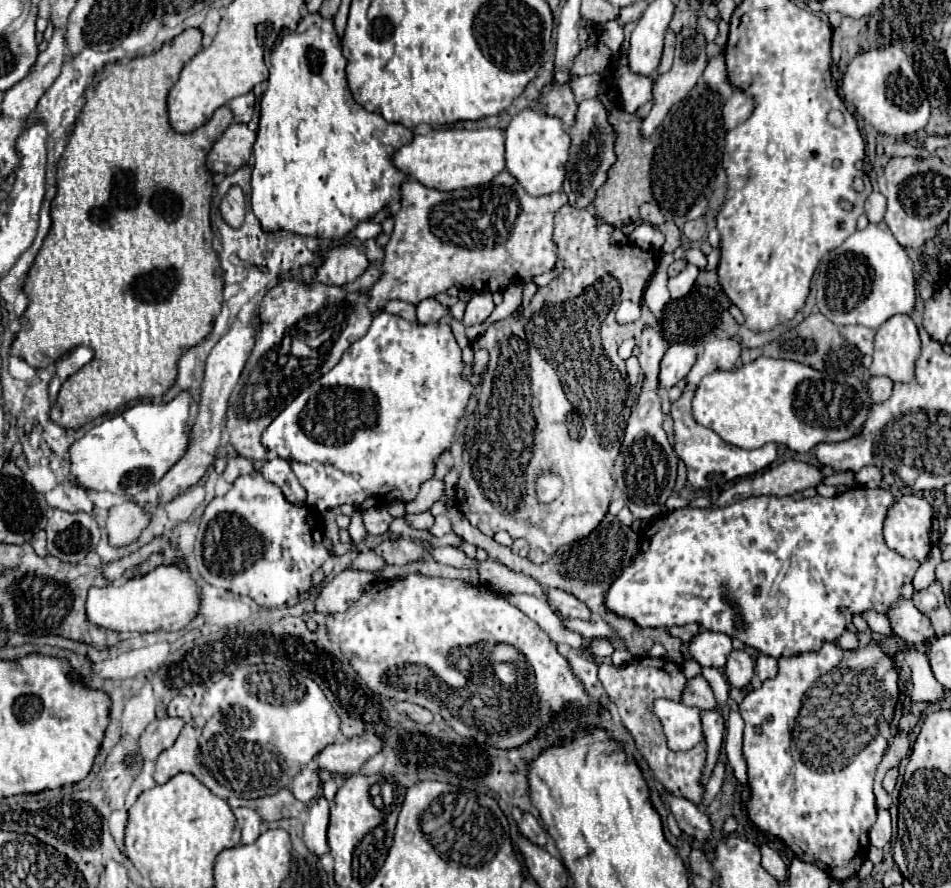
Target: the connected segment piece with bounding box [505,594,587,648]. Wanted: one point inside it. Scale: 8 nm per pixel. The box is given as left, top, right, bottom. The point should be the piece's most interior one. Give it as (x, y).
(538, 610)

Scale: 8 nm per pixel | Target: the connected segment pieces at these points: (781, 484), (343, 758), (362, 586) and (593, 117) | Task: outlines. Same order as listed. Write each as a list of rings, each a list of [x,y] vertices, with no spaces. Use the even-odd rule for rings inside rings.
[[[787,460],[775,468],[765,470],[763,474],[735,482],[731,488],[723,490],[719,494],[719,498],[711,502],[709,508],[729,506],[737,498],[793,496],[797,492],[803,492],[805,488],[817,486],[821,480],[823,480],[823,476],[815,466],[809,466],[809,464],[799,462],[799,460]]]
[[[365,732],[361,736],[347,740],[345,744],[331,744],[323,748],[315,756],[315,764],[319,770],[325,770],[329,774],[339,774],[339,776],[357,774],[361,766],[381,748],[383,740],[375,734]]]
[[[343,570],[333,580],[329,580],[317,594],[313,612],[333,614],[345,612],[377,578],[375,572],[357,572],[357,570]]]
[[[599,98],[583,100],[579,104],[577,122],[575,126],[569,128],[569,136],[571,136],[571,158],[567,162],[567,178],[563,182],[563,192],[569,196],[571,206],[583,208],[581,206],[583,202],[589,204],[593,202],[597,188],[607,180],[607,170],[615,162],[615,152],[613,152],[615,132],[613,126],[607,122],[607,110]]]

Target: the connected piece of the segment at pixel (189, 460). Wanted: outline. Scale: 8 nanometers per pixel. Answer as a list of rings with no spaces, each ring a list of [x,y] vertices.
[[[255,318],[249,322],[249,326],[243,326],[239,320],[233,322],[231,330],[215,344],[207,358],[205,366],[205,380],[201,390],[201,406],[195,418],[195,424],[191,428],[191,446],[187,448],[185,456],[155,484],[157,488],[157,502],[167,504],[175,500],[179,494],[183,494],[187,488],[197,484],[207,468],[215,462],[215,450],[221,440],[221,432],[225,426],[225,412],[227,412],[227,400],[241,376],[241,370],[251,354],[251,348],[255,344]]]

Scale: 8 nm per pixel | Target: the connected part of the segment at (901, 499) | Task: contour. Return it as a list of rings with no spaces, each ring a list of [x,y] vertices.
[[[903,494],[897,496],[895,502],[889,506],[885,522],[883,522],[883,536],[889,548],[909,560],[925,562],[931,552],[931,504],[917,494]]]

